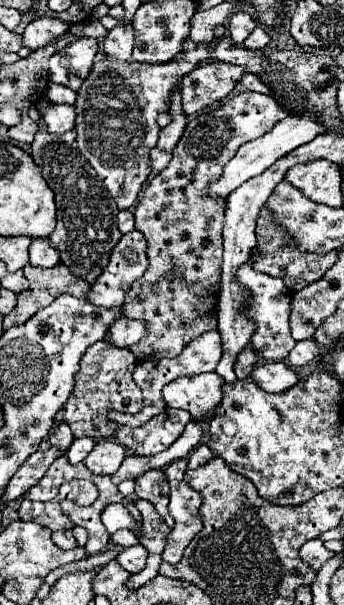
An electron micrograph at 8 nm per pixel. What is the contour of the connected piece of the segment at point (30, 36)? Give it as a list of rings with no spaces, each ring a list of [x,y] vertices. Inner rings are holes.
[[[50,17],[34,19],[22,35],[22,45],[28,47],[30,51],[36,51],[36,49],[64,37],[68,33],[68,29],[70,29],[70,25],[60,19],[50,19]]]

